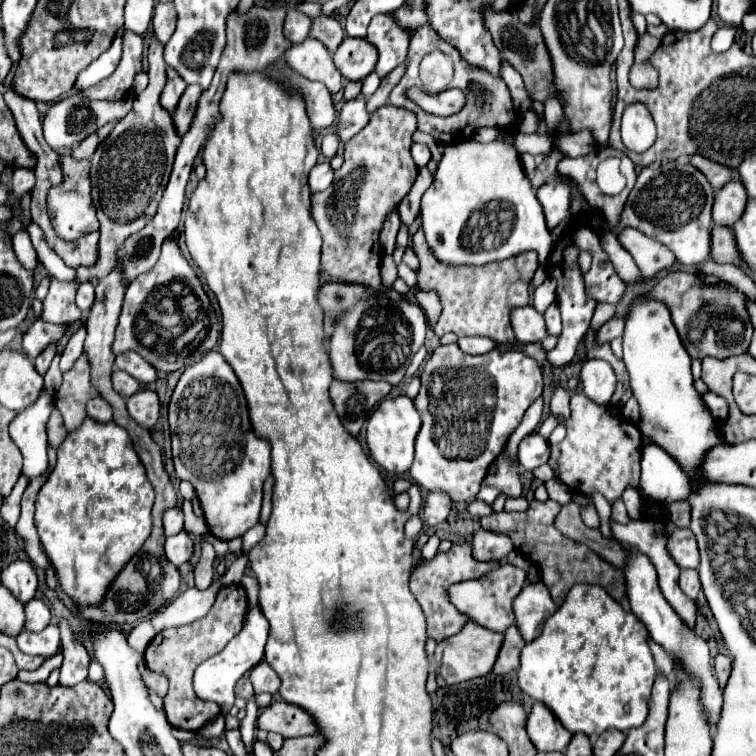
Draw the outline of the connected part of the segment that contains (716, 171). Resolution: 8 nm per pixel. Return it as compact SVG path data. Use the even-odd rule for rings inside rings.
M692 156L692 166L696 166L712 184L712 188L720 190L728 180L738 178L738 172L728 172L728 168L720 166L720 164L712 164L708 160L704 160L702 156Z

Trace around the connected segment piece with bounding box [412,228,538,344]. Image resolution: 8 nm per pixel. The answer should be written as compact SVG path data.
M422 228L412 236L412 250L420 260L418 288L434 288L440 294L442 316L434 328L436 336L454 332L456 336L488 336L500 344L514 344L514 332L510 326L510 310L528 304L528 286L538 268L538 256L524 252L504 262L492 262L482 266L450 266L442 264L424 240Z

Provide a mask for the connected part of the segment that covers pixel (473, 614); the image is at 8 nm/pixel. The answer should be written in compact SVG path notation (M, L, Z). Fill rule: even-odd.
M508 562L500 564L496 570L488 572L488 576L468 580L468 582L458 582L448 588L448 598L456 606L456 610L476 624L494 630L494 632L504 632L508 626L514 624L514 612L512 612L512 600L518 596L526 582L526 572L518 566L512 566Z

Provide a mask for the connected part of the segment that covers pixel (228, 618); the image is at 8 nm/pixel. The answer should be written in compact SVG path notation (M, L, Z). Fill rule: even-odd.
M230 584L220 590L212 610L202 620L184 624L180 628L168 628L168 630L156 634L154 640L150 642L150 646L146 650L146 664L148 664L148 668L154 668L156 672L164 672L170 680L170 690L164 700L164 708L168 714L168 722L174 728L198 732L200 728L204 728L210 720L214 720L220 714L220 708L216 708L216 704L204 702L196 696L196 692L192 688L192 674L198 664L212 658L216 652L224 650L224 646L230 642L230 638L236 636L236 632L240 632L240 628L244 624L246 610L248 610L248 598L246 598L242 584Z

